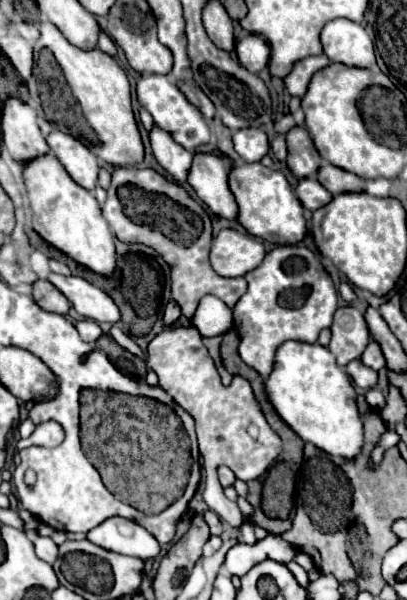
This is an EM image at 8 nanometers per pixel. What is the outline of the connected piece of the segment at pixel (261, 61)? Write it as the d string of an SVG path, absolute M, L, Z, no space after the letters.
M247 35L243 37L237 45L235 45L235 53L239 63L251 71L251 73L259 73L267 67L269 61L269 47L267 43L259 37L259 35Z

